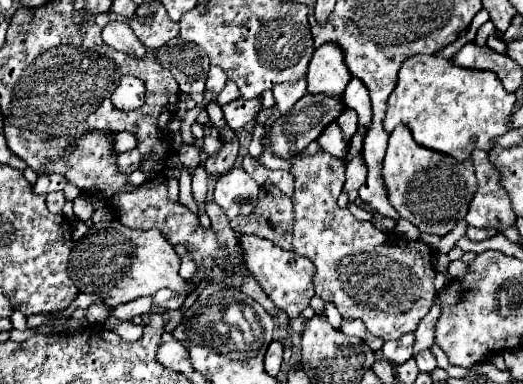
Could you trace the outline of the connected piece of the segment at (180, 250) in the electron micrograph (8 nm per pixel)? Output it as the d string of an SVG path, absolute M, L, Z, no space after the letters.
M175 247L175 253L177 253L179 259L181 259L179 275L181 275L183 279L189 279L189 277L193 275L193 271L195 271L195 263L191 263L191 257L187 255L187 249L185 249L185 247Z

